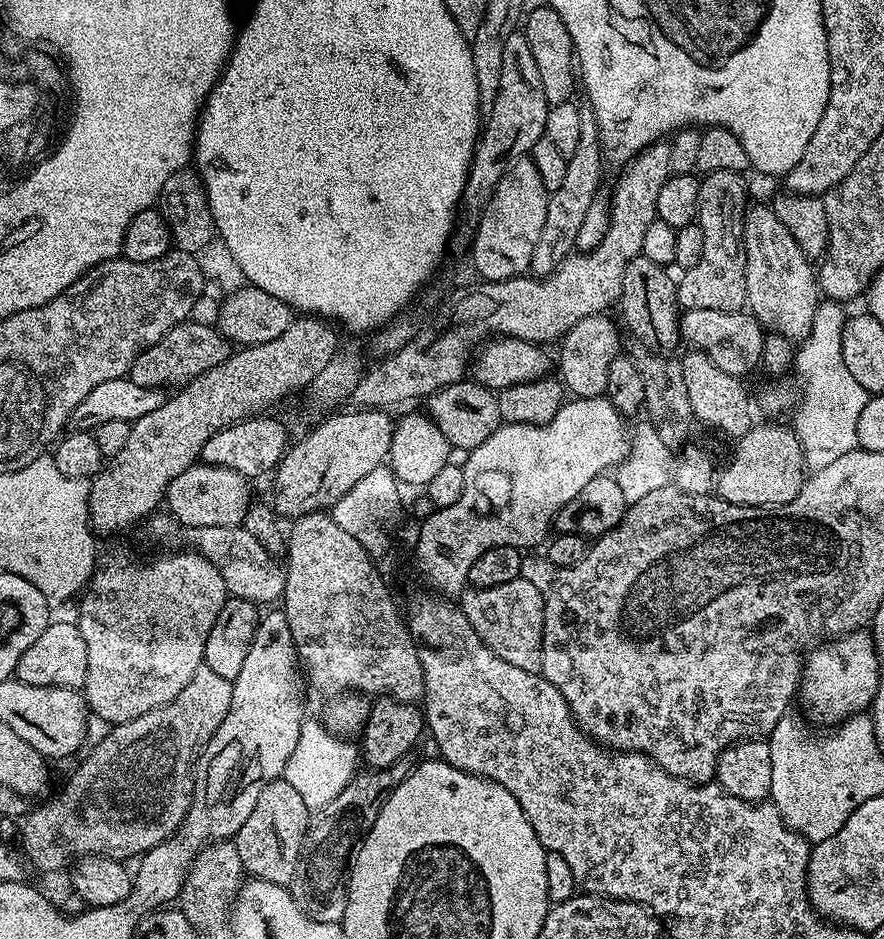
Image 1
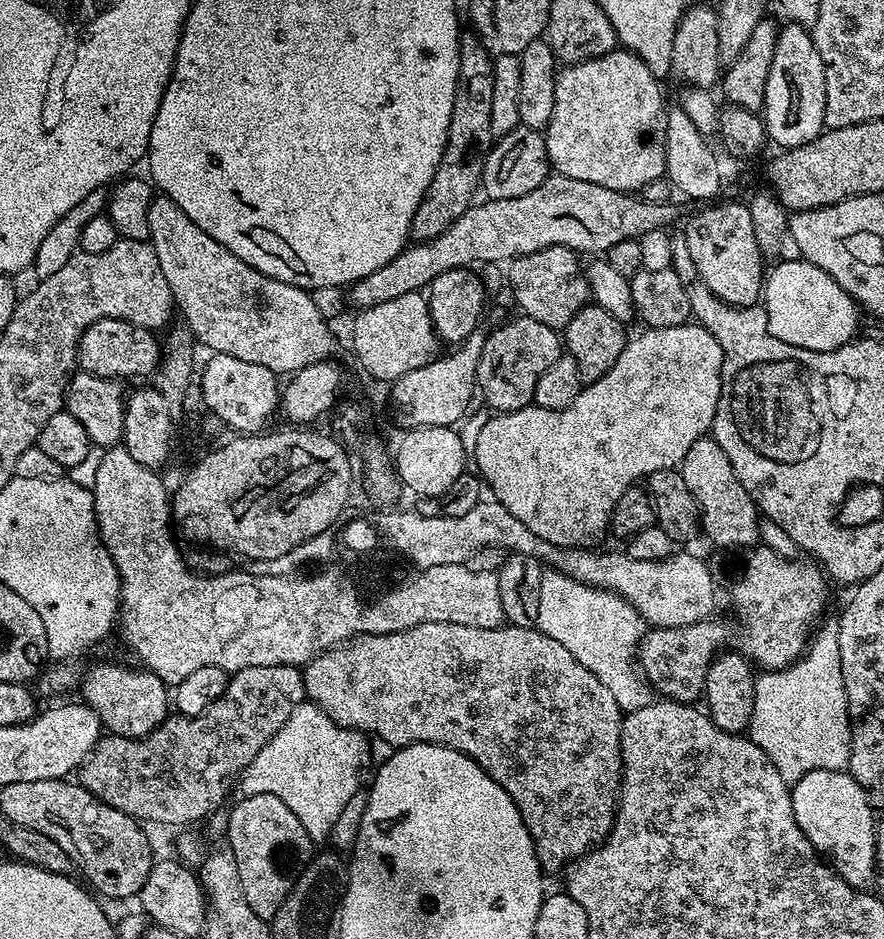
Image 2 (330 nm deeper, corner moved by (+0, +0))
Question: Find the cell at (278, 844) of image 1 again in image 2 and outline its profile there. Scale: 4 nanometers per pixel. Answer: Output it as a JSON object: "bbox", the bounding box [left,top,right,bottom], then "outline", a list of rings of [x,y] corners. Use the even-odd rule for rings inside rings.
{"bbox":[226,794,314,921],"outline":[[[274,794],[240,798],[232,813],[227,813],[227,836],[226,844],[232,849],[234,862],[238,862],[238,878],[242,878],[242,894],[246,894],[250,910],[254,910],[258,918],[272,921],[314,855],[312,837],[306,834],[306,826],[298,822],[294,810],[290,810],[282,798],[274,798]]]}

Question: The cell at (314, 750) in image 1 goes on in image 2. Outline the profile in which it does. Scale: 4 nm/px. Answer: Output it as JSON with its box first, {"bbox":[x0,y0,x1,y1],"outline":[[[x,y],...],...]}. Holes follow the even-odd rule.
{"bbox":[238,702,370,842],"outline":[[[305,702],[292,711],[282,728],[270,737],[262,750],[258,750],[250,766],[246,766],[240,773],[238,785],[244,796],[274,794],[274,798],[282,798],[282,802],[294,810],[298,822],[306,826],[306,834],[313,841],[320,842],[323,836],[324,839],[331,837],[334,822],[338,822],[342,810],[346,810],[346,802],[350,802],[350,798],[361,791],[360,775],[368,760],[368,743],[370,740],[365,733],[338,726],[317,704]]]}

